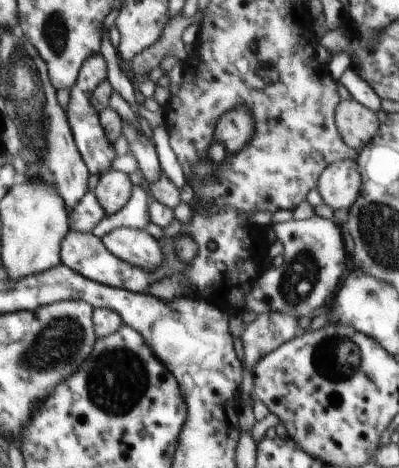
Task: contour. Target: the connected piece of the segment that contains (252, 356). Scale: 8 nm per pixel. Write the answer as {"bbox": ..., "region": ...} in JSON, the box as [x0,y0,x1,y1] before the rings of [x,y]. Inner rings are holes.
{"bbox":[240,311,299,373],"region":[[[272,311],[259,314],[250,324],[245,325],[240,336],[244,370],[252,373],[253,366],[265,354],[299,334],[297,320]]]}

